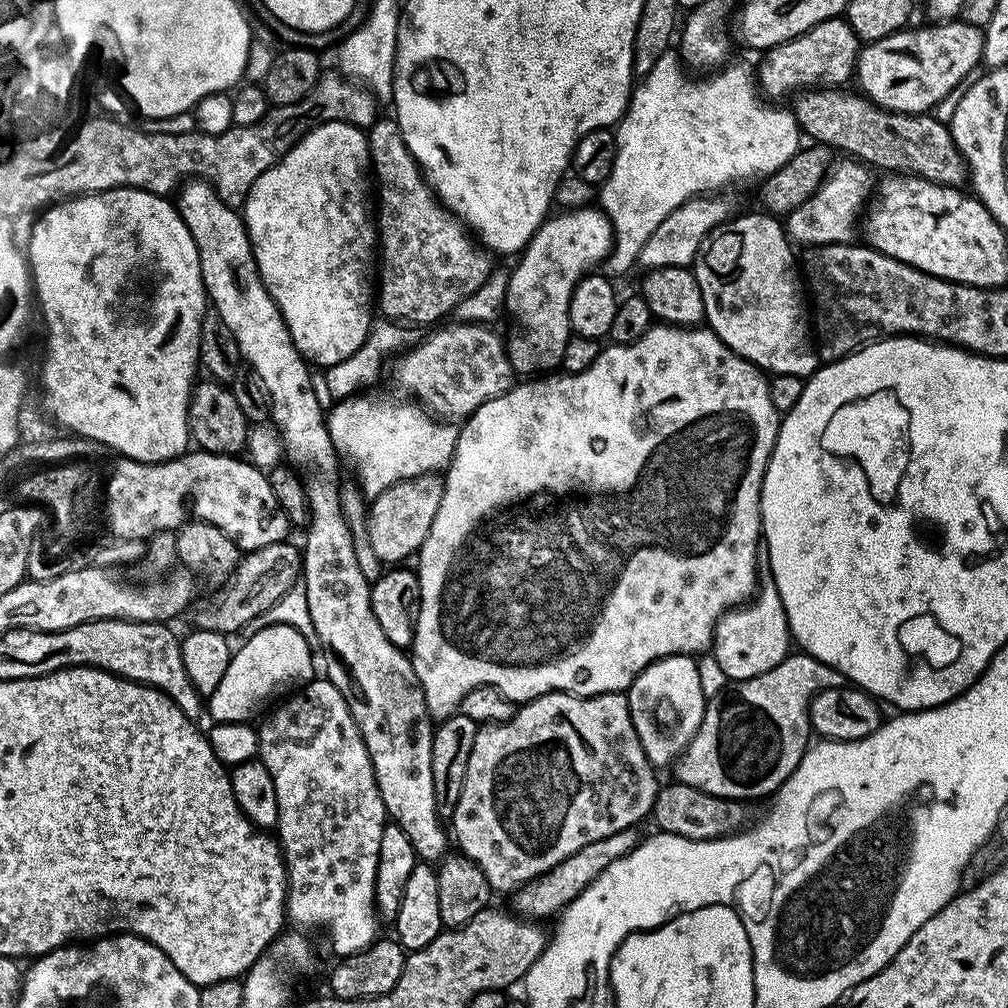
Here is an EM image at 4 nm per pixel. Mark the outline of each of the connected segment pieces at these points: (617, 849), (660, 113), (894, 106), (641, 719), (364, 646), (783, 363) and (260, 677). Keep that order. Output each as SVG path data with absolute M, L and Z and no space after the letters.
M636 828L618 830L618 834L609 834L607 838L598 838L598 842L590 842L590 846L582 846L582 850L574 850L570 858L562 858L558 866L546 870L538 878L526 882L511 893L511 911L533 922L544 922L547 916L555 917L570 902L574 902L574 898L578 898L578 894L582 894L582 890L586 890L586 886L590 886L590 882L594 882L594 878L598 878L598 874L602 874L602 870L606 870L612 860L618 859L640 843L642 836L638 833Z
M669 50L666 54L662 54L662 58L658 58L658 62L654 64L654 70L650 70L650 74L646 74L635 85L628 101L628 108L615 125L616 157L614 158L613 168L610 170L608 179L604 181L598 192L599 207L608 215L608 220L612 223L612 231L614 233L614 243L606 260L606 265L608 264L609 268L607 271L611 275L622 274L632 267L634 269L637 267L642 246L646 246L646 238L650 238L650 234L654 234L654 230L658 230L661 222L666 222L666 218L670 214L674 214L674 210L678 210L678 206L687 204L695 196L719 193L721 190L724 190L727 184L736 184L739 180L752 180L755 176L757 178L769 176L771 172L778 170L786 162L790 162L790 158L794 158L794 154L800 151L802 147L802 133L796 121L796 116L787 107L775 108L772 104L775 103L769 102L762 95L758 87L757 77L753 73L751 76L740 64L732 62L711 74L705 75L703 78L693 78L686 71L679 55L675 51Z
M959 18L931 26L933 28L908 26L861 47L856 58L854 84L864 99L888 112L928 114L970 70L978 67L984 45L983 28L970 26Z
M663 656L643 668L626 690L626 695L630 718L634 722L634 730L638 730L648 761L657 770L663 770L667 764L668 767L675 765L704 717L706 698L702 694L696 660L692 656Z
M189 179L179 192L178 211L198 246L207 299L222 318L222 322L230 326L230 334L234 334L234 342L238 342L241 361L252 368L258 374L258 378L262 378L262 386L266 386L272 403L271 423L280 431L287 455L292 455L291 463L297 469L305 468L308 471L304 490L307 500L306 512L312 517L308 520L308 537L305 538L304 544L302 543L302 583L305 586L310 620L320 639L319 647L328 651L326 679L339 690L342 698L346 698L346 706L370 754L374 778L378 782L378 794L382 794L387 819L397 824L406 834L406 838L410 838L421 861L439 861L449 851L450 836L436 809L432 769L434 721L428 714L422 686L416 677L409 653L394 646L394 642L386 638L372 609L372 584L366 578L362 578L362 569L358 567L358 558L354 555L354 538L350 534L350 526L346 522L344 507L340 501L342 488L341 485L336 485L338 453L328 433L326 408L320 405L320 396L312 385L311 374L308 373L309 361L305 360L304 355L294 346L284 316L262 282L260 271L257 270L256 262L252 258L252 244L248 241L248 231L244 228L241 213L226 206L203 180Z
M763 210L755 211L756 212L750 213L749 216L738 217L739 215L737 215L727 222L719 224L715 230L700 243L700 249L694 261L694 271L698 278L698 286L702 286L704 319L707 327L711 328L714 334L718 334L718 338L722 338L722 342L726 342L726 346L730 346L730 350L734 350L734 354L746 358L751 364L755 364L757 368L763 370L765 373L775 374L777 376L781 376L782 374L794 374L795 376L807 378L811 376L818 367L818 349L814 343L813 337L810 335L809 313L808 316L804 313L804 304L806 308L806 296L802 291L802 276L798 271L798 256L792 253L794 248L788 239L785 225L781 223L777 217Z
M268 625L258 634L245 639L241 648L237 647L232 654L230 666L226 666L226 674L222 682L218 682L218 690L214 690L212 696L207 697L206 712L212 715L215 723L222 722L248 722L252 715L267 702L271 696L279 692L287 693L288 687L292 690L313 679L312 654L314 648L308 644L294 626Z

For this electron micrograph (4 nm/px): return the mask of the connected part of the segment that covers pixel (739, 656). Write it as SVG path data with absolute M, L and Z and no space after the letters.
M763 573L758 580L757 592L745 606L734 608L720 616L713 636L712 655L722 672L731 681L745 680L765 673L789 655L791 632L781 595L771 573Z

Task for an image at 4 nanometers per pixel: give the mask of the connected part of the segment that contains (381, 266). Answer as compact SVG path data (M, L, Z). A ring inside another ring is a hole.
M377 119L366 132L368 158L374 180L380 183L380 208L378 204L378 308L392 321L409 326L435 325L444 315L455 313L456 307L468 295L474 294L494 273L493 253L481 246L470 235L469 229L457 220L436 198L424 173L417 166L402 138L395 119Z

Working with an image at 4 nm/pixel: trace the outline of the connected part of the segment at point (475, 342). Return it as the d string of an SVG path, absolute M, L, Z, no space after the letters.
M451 323L432 330L437 332L425 335L396 360L396 384L404 391L401 393L415 398L433 416L445 422L463 422L478 406L510 390L514 373L505 337L499 336L495 327L487 323Z

